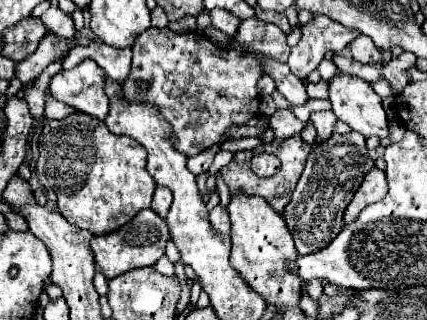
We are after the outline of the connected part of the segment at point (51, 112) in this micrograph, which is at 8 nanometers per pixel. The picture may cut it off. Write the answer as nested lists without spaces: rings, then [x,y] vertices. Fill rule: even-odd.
[[[47,97],[47,99],[45,99],[45,121],[67,117],[67,115],[73,113],[73,111],[75,111],[75,109],[71,109],[71,107],[67,107],[67,105],[55,101],[53,97]]]

